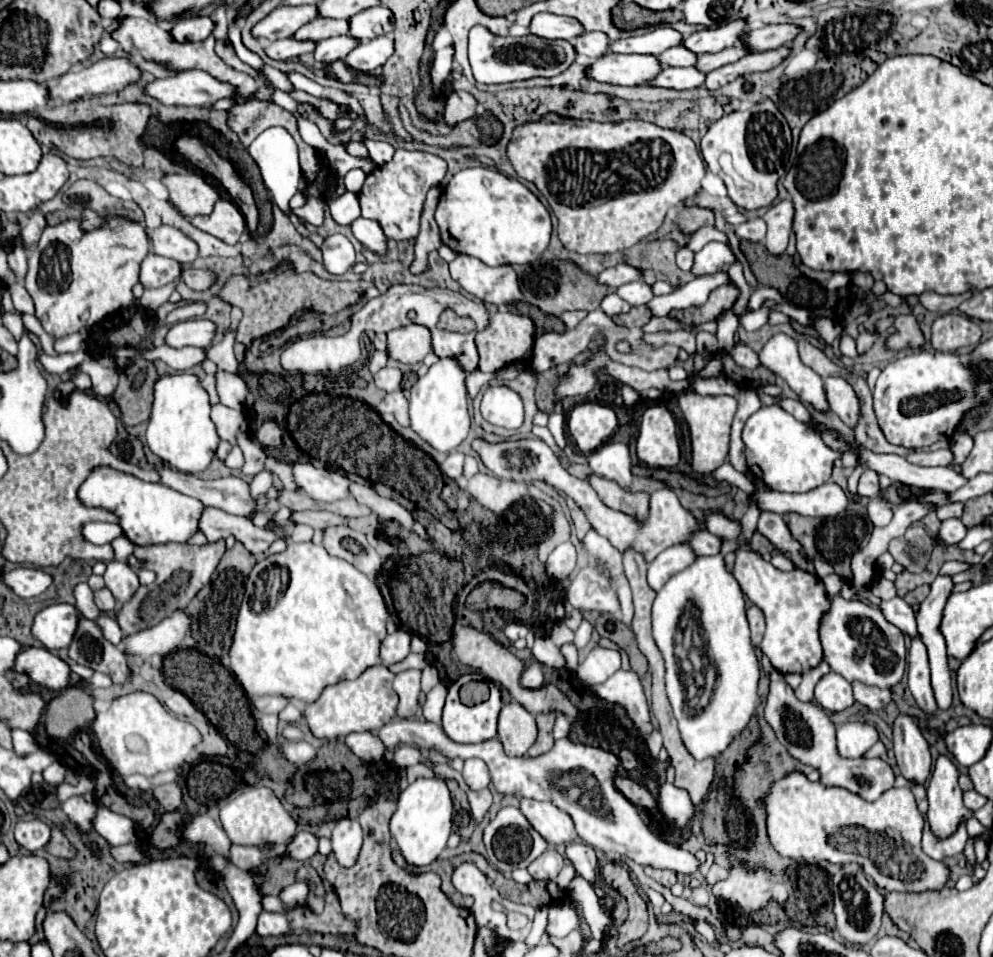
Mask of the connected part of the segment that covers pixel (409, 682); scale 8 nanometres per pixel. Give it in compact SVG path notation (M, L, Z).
M420 670L400 672L394 680L394 690L400 696L398 718L414 718L420 698Z

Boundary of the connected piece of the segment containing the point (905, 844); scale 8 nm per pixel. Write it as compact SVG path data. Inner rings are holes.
M790 772L784 778L776 780L770 786L770 792L766 796L766 802L760 802L766 808L766 832L770 838L770 844L780 856L788 856L794 860L802 859L807 864L817 864L822 860L832 864L846 864L846 862L858 862L866 870L866 874L882 888L882 890L940 890L948 880L948 868L942 862L934 862L930 856L922 854L920 838L924 828L924 818L916 808L914 794L910 788L890 788L874 802L866 802L858 794L852 794L846 788L830 786L826 788L822 782L810 782L804 772ZM846 828L864 828L864 844L860 842L860 834L844 834ZM830 836L840 836L836 842L830 842Z

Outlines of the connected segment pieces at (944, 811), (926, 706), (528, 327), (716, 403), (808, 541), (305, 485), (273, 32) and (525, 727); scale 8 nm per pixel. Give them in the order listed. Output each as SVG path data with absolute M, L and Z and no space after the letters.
M940 756L934 764L934 772L926 788L930 802L926 822L938 840L952 836L964 820L974 816L974 812L962 804L958 774L960 772L954 762L948 756Z
M920 634L912 638L910 650L908 650L908 686L912 696L916 698L916 704L924 712L934 714L938 704L934 700L934 692L930 686L930 666L928 666L926 644L922 642Z
M498 310L496 314L492 314L490 326L476 334L476 348L480 354L478 368L482 372L496 372L510 362L530 360L532 346L534 346L534 324L532 324L532 320L528 316L520 316L520 314L514 314L508 310Z
M686 390L678 398L680 410L688 420L690 436L692 436L692 470L696 474L714 472L728 456L730 444L730 424L736 414L738 402L734 396L700 396L694 390Z
M784 514L784 522L790 528L792 536L802 544L804 552L808 554L808 558L812 560L826 560L834 566L834 572L844 578L844 580L852 580L850 578L850 558L854 556L854 552L858 552L858 548L862 548L868 538L870 538L870 530L872 526L866 524L864 516L860 514L838 514L836 518L808 518L808 516L800 516L800 514Z
M294 464L294 478L298 486L314 500L324 500L324 502L334 502L350 496L350 482L346 476L334 472L334 470L324 470L316 468L312 464Z
M280 6L274 12L270 12L264 20L260 20L252 34L256 38L266 40L280 40L290 38L296 34L298 28L318 18L318 6Z
M508 702L502 706L498 720L498 738L504 744L506 754L522 756L536 742L536 720L518 702Z

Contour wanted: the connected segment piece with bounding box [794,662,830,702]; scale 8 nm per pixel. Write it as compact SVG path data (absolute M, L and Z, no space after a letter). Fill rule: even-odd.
M826 662L818 664L818 666L816 666L816 668L812 668L810 672L806 672L806 674L804 674L804 678L802 678L802 684L794 690L796 698L798 698L798 700L802 700L802 702L810 702L810 700L814 698L814 686L816 686L818 678L822 678L822 676L824 676L824 674L828 674L828 672L830 672L830 666L828 666Z

